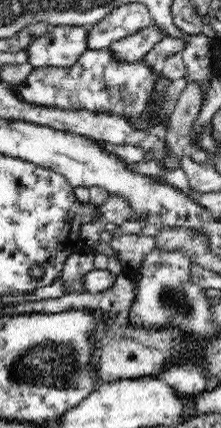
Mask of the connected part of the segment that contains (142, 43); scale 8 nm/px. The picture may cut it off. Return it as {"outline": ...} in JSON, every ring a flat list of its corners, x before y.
{"outline":[[153,23,139,32,114,41,107,49,113,51,122,63,136,63,164,37,168,37,167,33]]}

